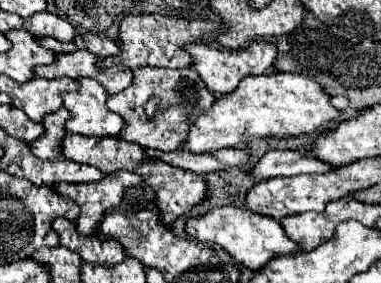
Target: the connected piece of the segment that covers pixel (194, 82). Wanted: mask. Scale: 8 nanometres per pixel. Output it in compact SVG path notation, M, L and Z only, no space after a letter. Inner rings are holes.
M145 66L145 68L133 70L133 74L135 74L133 84L129 88L125 88L123 92L109 96L109 100L107 100L107 108L117 112L119 116L123 116L123 120L127 122L119 136L123 140L137 142L143 148L155 148L155 150L163 150L163 152L183 148L183 140L187 140L187 128L191 128L191 120L195 120L195 116L199 116L201 112L211 108L211 104L215 104L217 96L213 96L213 92L203 84L203 80L199 80L199 76L193 68L165 70L165 68ZM153 96L157 96L161 100L159 106L163 108L163 112L159 112L159 116L155 116L155 120L147 120L147 116L143 116L143 108L145 108L147 100L151 100Z

